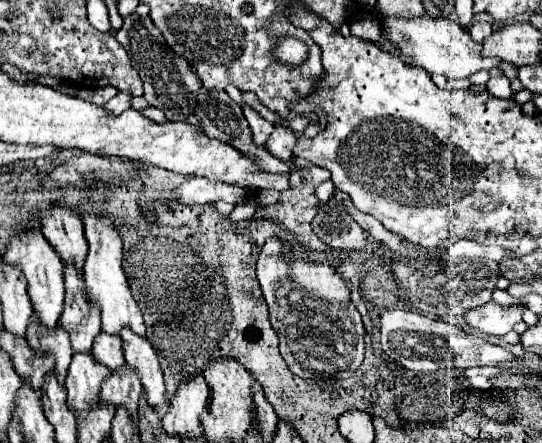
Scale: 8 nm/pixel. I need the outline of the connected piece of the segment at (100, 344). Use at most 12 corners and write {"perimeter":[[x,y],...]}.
{"perimeter":[[99,334],[91,354],[115,372],[125,366],[121,338]]}

